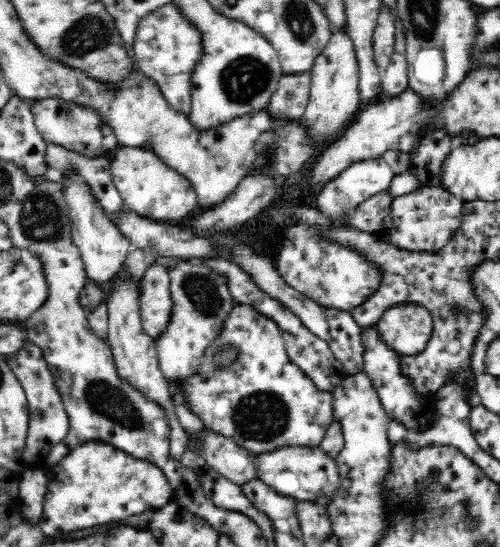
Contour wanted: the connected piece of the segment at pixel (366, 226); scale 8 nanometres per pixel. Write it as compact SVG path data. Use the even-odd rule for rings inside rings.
M387 188L365 202L361 202L355 210L349 212L349 219L352 223L350 227L355 231L371 234L380 230L383 219L391 212L394 198L395 196Z

